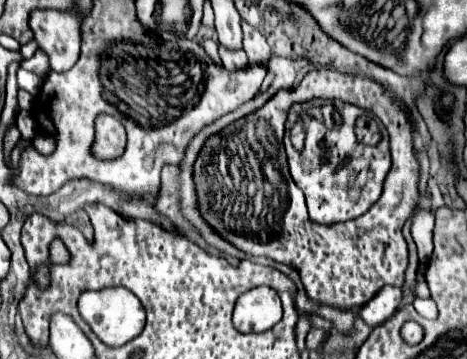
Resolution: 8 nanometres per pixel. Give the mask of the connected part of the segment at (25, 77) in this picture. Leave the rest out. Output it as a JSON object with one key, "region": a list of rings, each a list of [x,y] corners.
{"region":[[[18,71],[18,87],[28,91],[30,95],[38,95],[42,85],[42,77],[30,73],[30,71]]]}

